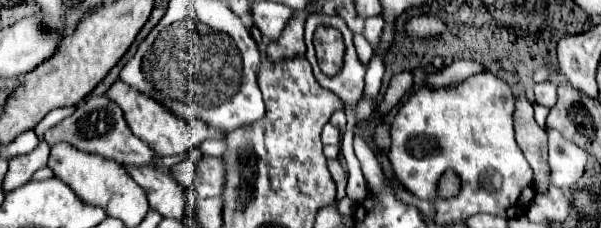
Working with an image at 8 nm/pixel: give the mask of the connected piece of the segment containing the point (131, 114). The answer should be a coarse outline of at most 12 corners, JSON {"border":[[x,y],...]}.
{"border":[[122,84],[104,96],[122,108],[158,156],[184,154],[226,132],[180,120]]}

